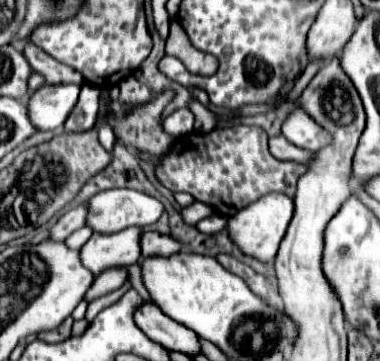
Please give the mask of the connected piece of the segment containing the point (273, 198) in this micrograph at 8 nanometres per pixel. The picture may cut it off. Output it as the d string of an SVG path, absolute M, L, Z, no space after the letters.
M269 192L261 196L255 204L249 204L245 210L239 210L233 218L229 218L229 234L231 240L249 256L261 260L261 262L271 262L279 250L279 244L287 232L287 226L293 218L293 198L287 194L279 192Z

